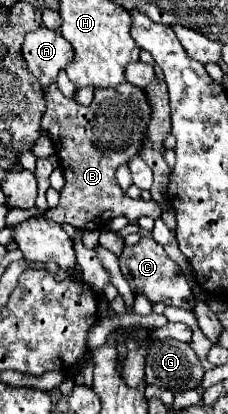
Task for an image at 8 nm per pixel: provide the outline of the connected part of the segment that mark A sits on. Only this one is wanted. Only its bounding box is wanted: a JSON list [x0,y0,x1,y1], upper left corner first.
[22,27,72,89]

